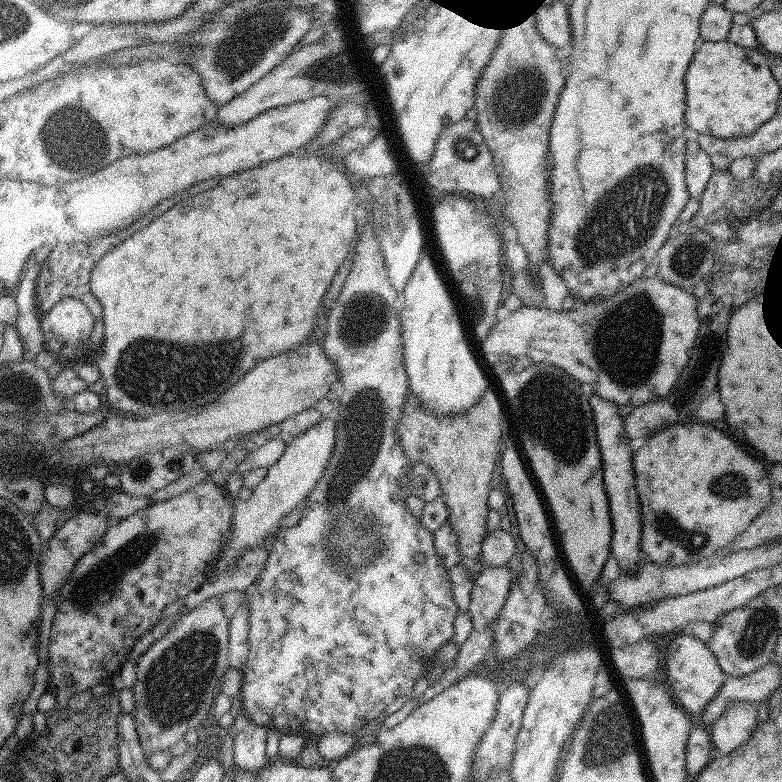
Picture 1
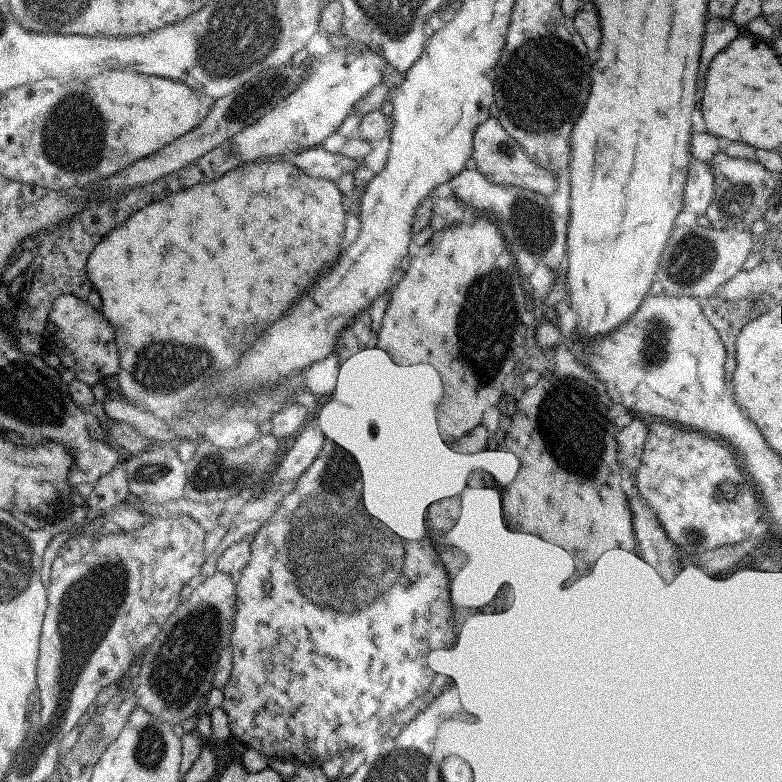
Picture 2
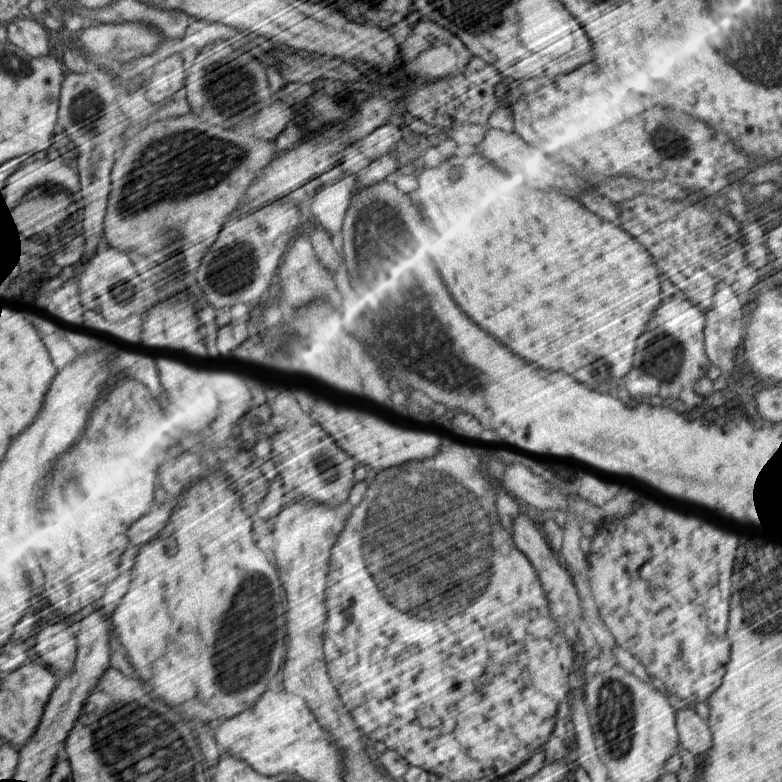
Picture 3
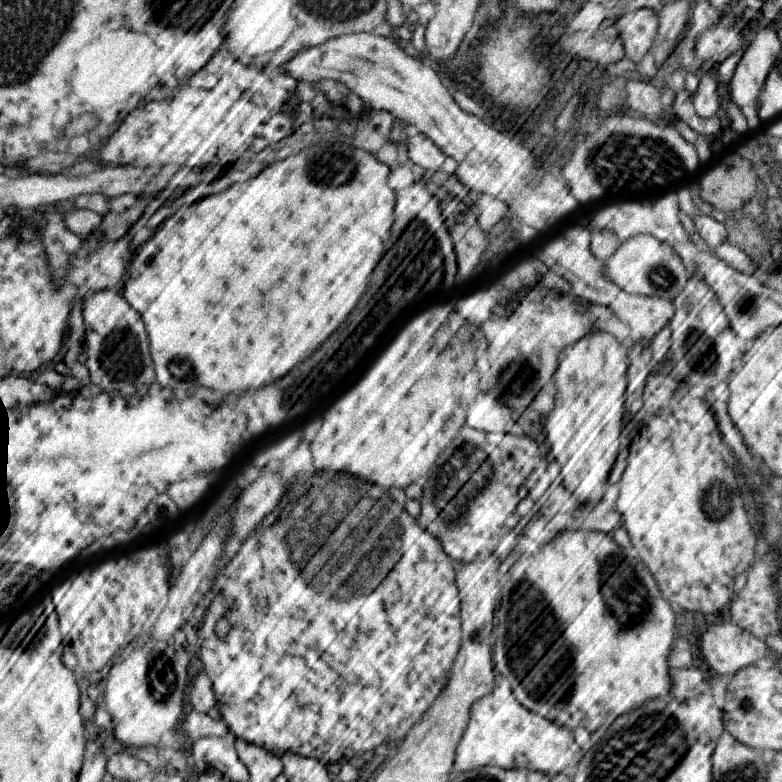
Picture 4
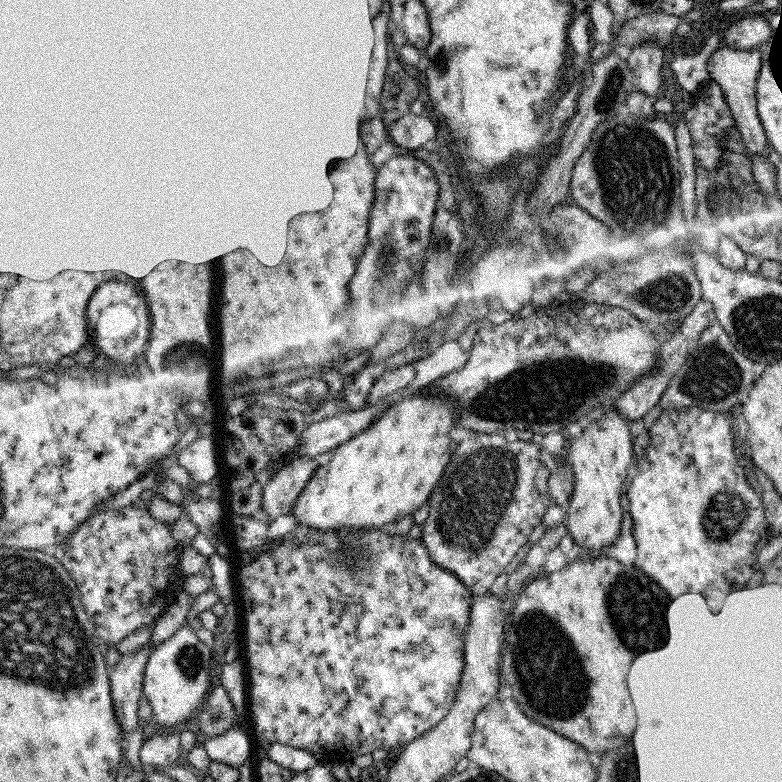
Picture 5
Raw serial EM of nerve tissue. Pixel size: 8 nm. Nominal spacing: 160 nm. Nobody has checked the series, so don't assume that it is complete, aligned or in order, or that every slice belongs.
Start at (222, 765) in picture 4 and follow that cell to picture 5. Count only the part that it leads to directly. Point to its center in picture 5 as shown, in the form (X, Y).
(232, 748)

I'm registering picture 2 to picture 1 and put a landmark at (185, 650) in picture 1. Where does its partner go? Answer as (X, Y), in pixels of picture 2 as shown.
(178, 653)

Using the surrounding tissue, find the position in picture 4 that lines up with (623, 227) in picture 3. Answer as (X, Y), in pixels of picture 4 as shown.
(157, 223)

